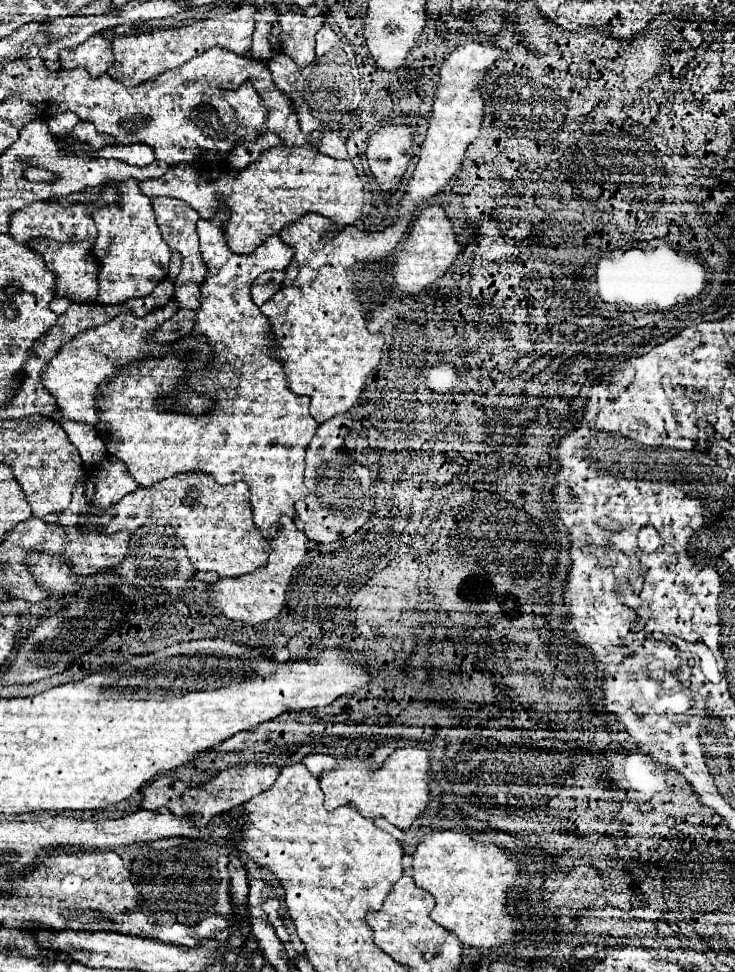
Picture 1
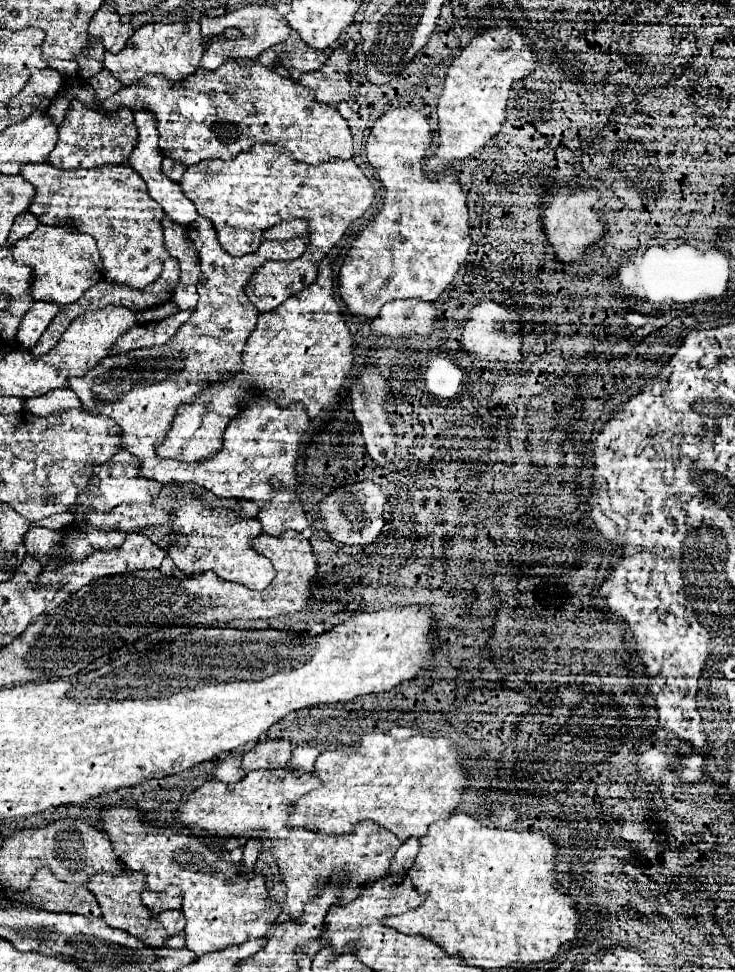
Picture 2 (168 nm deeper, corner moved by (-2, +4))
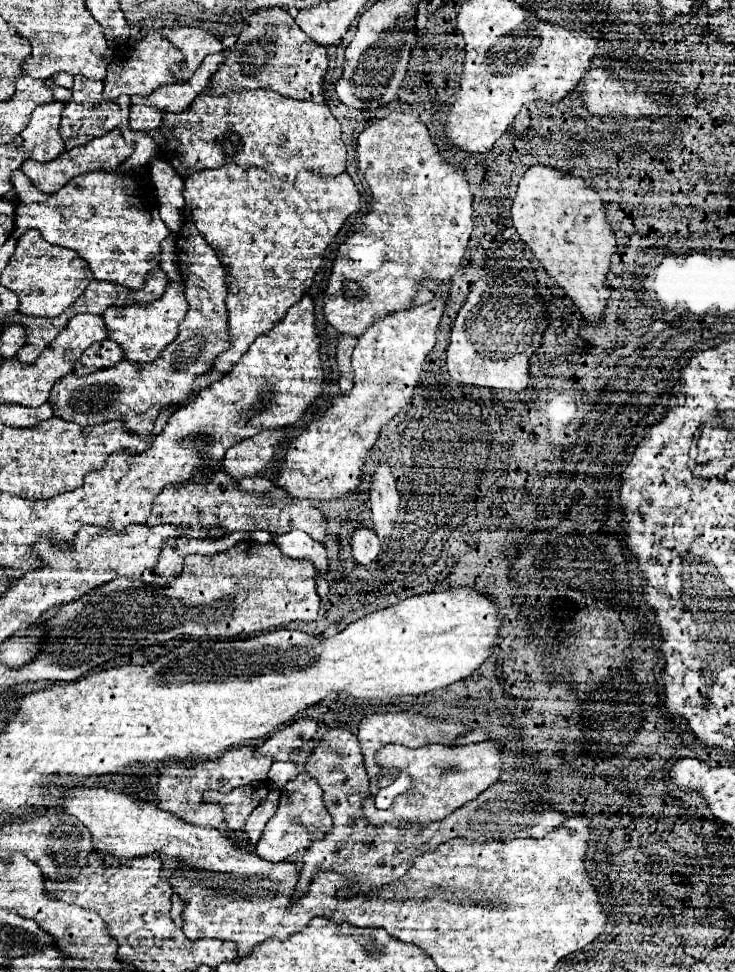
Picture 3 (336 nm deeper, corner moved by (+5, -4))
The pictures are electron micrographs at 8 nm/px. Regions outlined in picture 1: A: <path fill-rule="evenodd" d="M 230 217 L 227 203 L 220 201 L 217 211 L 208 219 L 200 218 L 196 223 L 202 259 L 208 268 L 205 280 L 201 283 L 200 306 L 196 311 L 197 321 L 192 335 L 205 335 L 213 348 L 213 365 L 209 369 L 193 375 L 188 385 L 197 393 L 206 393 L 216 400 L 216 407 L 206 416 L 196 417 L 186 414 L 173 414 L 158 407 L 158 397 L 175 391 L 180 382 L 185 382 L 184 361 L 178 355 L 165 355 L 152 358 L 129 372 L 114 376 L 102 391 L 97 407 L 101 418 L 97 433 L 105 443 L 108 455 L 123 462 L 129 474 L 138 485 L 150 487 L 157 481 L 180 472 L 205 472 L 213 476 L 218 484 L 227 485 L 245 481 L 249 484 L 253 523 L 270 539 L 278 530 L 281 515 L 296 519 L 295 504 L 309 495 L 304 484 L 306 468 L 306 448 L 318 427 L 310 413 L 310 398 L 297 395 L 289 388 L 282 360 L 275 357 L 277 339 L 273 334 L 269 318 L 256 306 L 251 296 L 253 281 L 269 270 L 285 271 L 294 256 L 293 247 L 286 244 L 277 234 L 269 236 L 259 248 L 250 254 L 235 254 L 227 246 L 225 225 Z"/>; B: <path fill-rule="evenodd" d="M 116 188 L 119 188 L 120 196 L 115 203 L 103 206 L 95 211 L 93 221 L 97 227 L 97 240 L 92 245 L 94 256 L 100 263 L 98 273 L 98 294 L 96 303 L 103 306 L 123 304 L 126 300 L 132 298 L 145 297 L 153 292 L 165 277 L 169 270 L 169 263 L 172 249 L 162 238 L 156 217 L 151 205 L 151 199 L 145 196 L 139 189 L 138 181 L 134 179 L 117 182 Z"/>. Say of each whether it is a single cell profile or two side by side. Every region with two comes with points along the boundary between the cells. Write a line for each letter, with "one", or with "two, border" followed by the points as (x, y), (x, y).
A: one
B: one

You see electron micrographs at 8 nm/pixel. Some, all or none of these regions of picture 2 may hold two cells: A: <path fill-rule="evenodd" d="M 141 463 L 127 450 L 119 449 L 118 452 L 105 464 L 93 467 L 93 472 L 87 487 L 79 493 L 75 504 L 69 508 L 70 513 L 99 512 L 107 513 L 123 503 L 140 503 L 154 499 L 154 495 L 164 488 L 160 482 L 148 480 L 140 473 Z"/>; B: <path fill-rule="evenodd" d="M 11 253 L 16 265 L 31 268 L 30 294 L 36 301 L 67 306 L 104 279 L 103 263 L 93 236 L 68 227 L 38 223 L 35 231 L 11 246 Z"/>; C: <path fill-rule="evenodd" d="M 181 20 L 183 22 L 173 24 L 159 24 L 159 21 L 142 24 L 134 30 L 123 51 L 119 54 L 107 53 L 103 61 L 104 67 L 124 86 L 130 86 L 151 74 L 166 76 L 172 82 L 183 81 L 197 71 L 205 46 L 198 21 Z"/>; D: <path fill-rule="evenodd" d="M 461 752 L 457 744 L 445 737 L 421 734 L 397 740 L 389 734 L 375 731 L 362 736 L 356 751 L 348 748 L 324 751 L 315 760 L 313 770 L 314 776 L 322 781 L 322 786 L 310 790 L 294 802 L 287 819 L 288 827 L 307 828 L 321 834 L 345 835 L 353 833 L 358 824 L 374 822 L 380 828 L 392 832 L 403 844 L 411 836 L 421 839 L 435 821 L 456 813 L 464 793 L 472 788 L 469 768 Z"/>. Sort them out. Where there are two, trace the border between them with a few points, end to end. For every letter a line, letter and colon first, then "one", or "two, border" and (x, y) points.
A: one
B: one
C: one
D: one

